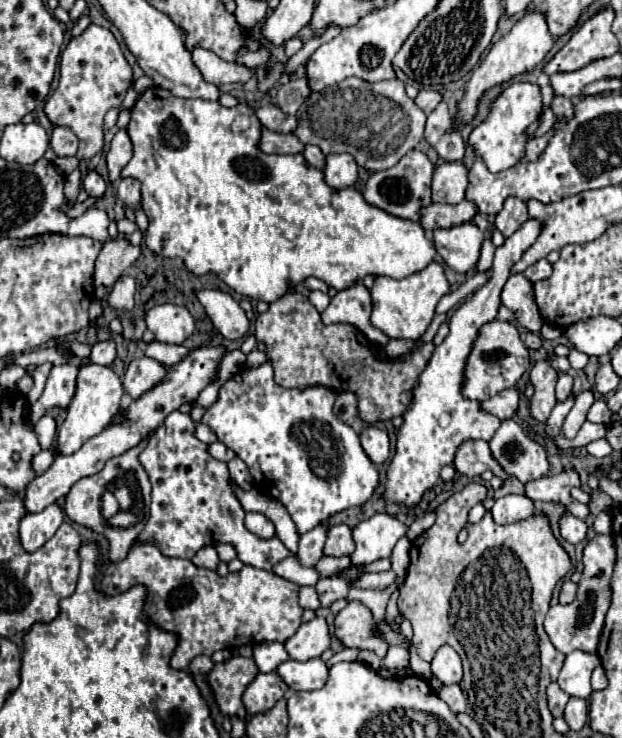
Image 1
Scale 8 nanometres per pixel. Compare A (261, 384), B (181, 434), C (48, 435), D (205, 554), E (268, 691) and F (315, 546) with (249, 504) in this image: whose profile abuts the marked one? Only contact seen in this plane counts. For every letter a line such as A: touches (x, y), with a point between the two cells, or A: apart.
A: touches (282, 504)
B: touches (236, 497)
C: apart
D: apart
E: apart
F: touches (297, 544)

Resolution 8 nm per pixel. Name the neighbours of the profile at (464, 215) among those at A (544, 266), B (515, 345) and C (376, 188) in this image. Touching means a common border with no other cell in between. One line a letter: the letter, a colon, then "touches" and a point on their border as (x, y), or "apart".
A: apart
B: apart
C: touches (422, 209)

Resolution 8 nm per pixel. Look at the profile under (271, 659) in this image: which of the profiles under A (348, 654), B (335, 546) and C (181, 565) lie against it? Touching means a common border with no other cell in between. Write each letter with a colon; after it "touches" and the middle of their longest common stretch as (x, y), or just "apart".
A: apart
B: apart
C: touches (268, 640)

